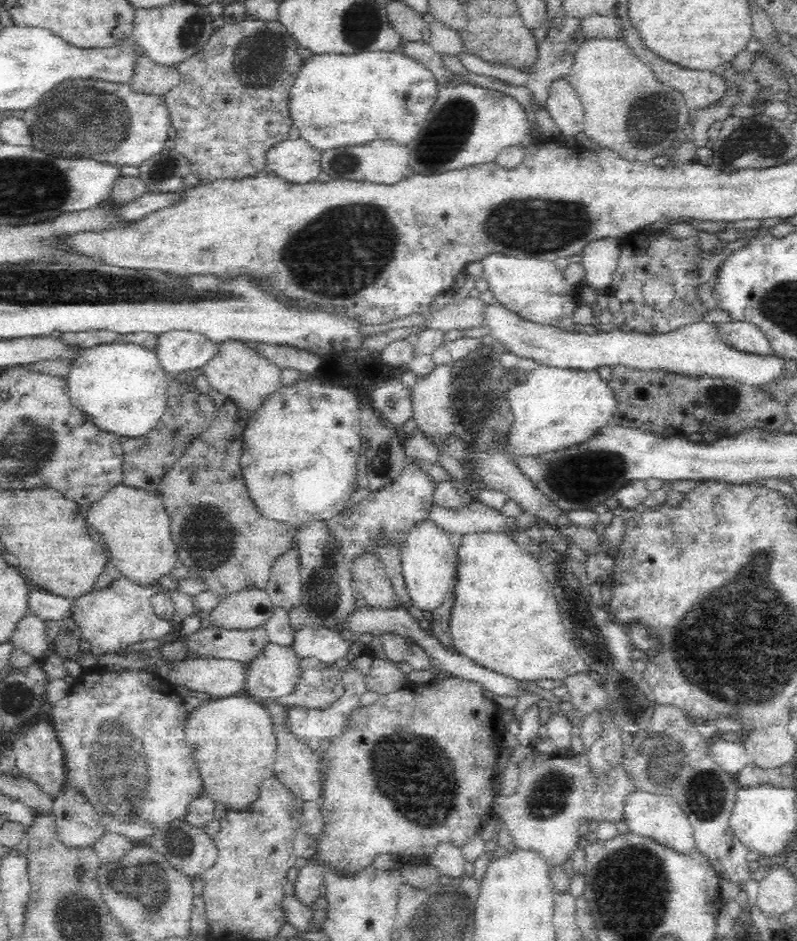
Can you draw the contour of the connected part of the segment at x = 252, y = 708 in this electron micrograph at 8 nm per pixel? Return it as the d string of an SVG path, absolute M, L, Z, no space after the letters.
M234 694L226 698L216 698L212 702L201 702L199 707L189 712L187 720L186 744L190 746L198 762L200 774L204 778L206 794L212 800L216 800L216 803L224 802L229 809L242 810L248 807L259 797L258 784L262 783L262 778L266 778L266 774L273 772L268 766L273 766L278 739L274 734L275 725L272 724L269 707L248 694Z

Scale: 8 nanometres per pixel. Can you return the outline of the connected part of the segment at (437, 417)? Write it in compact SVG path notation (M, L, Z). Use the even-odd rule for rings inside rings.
M438 366L428 377L416 380L413 390L413 418L417 424L417 432L424 435L432 447L444 453L451 443L454 430L453 413L451 412L451 369L450 366Z

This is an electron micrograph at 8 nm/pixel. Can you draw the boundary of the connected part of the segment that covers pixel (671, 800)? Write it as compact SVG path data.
M638 790L628 796L622 827L636 834L653 838L664 846L676 849L681 855L692 855L698 850L695 828L680 806L677 796L669 792Z

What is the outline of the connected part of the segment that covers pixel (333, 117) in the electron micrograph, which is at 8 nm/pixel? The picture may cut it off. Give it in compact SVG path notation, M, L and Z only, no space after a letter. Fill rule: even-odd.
M400 49L363 52L359 55L312 55L305 60L299 78L291 88L289 108L295 129L320 151L366 146L380 140L384 144L406 147L418 137L427 114L439 100L441 86L427 64Z

